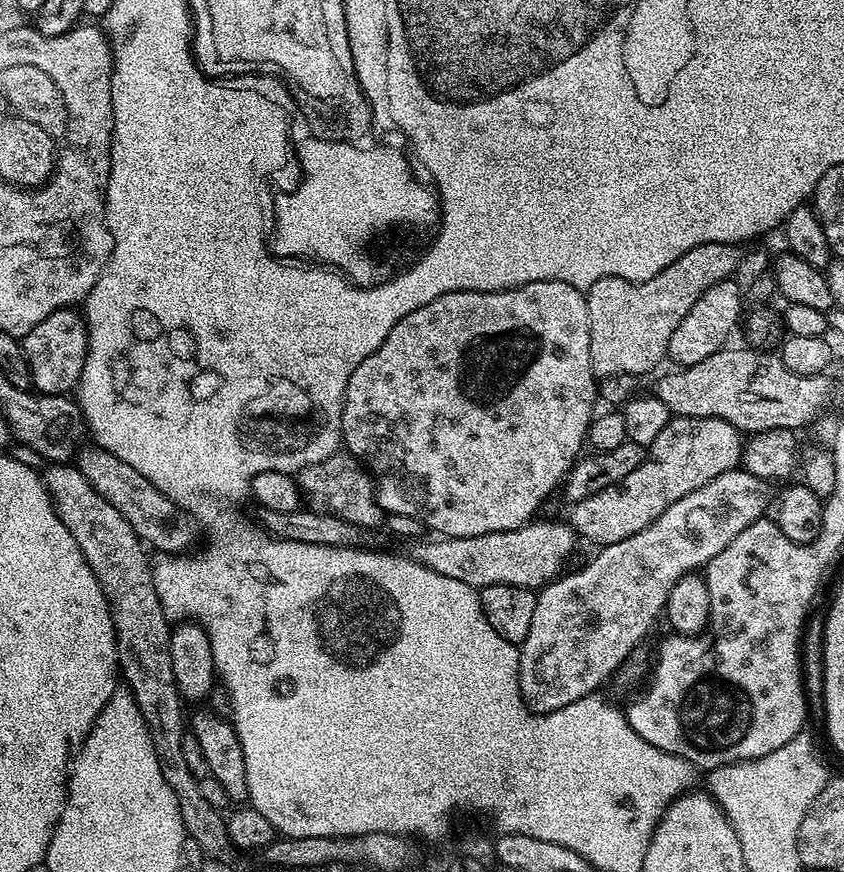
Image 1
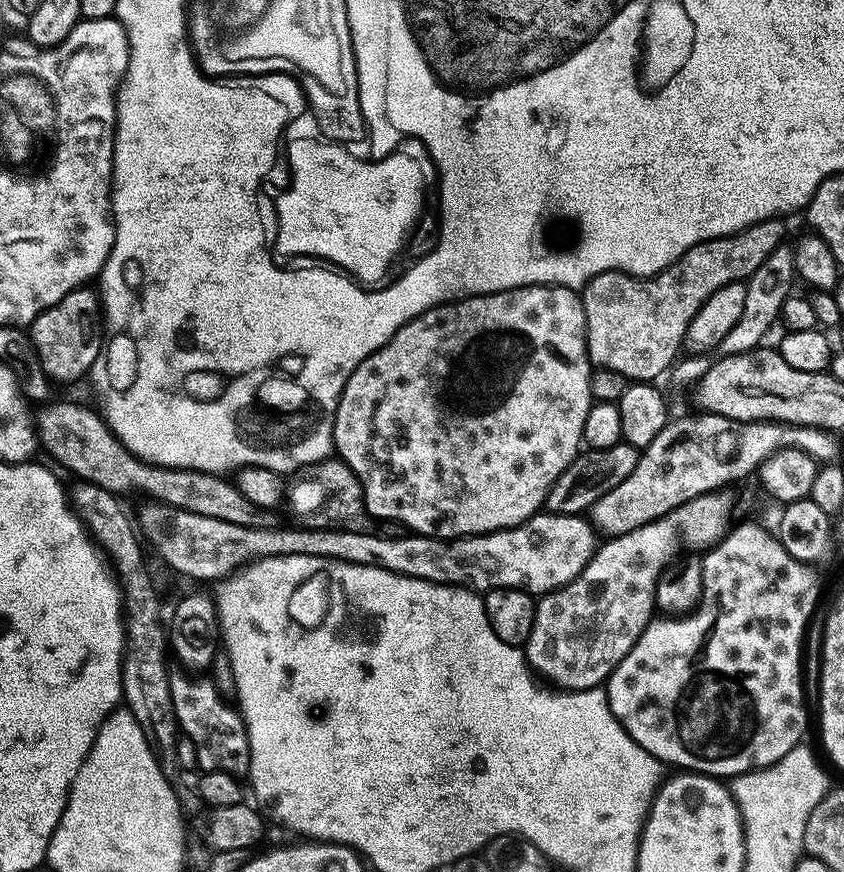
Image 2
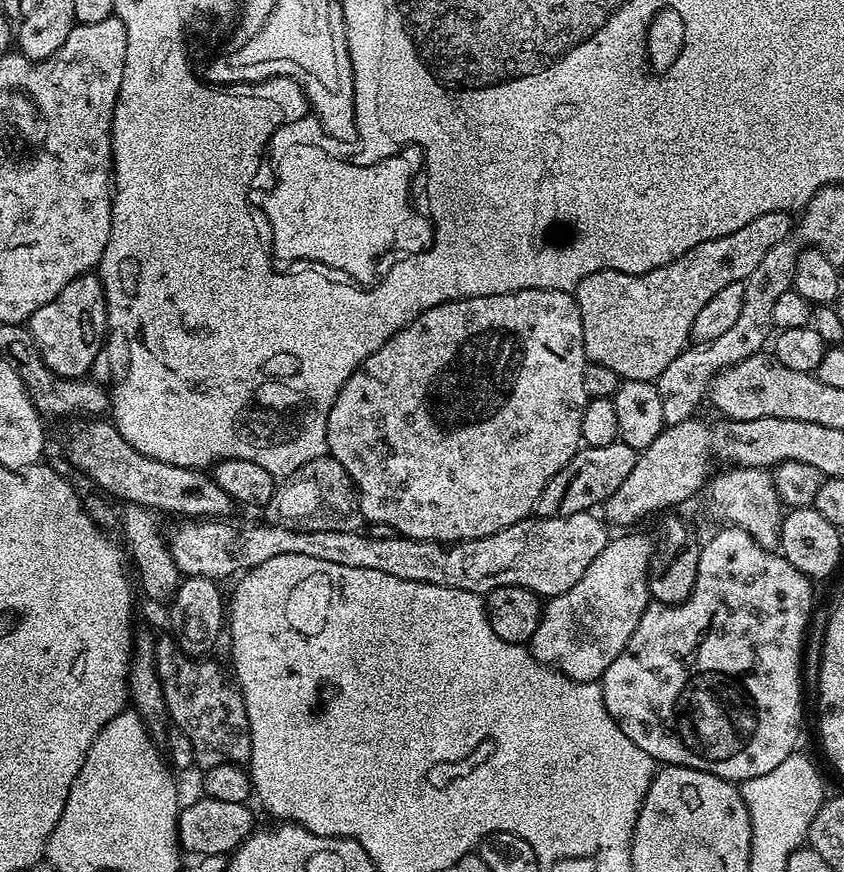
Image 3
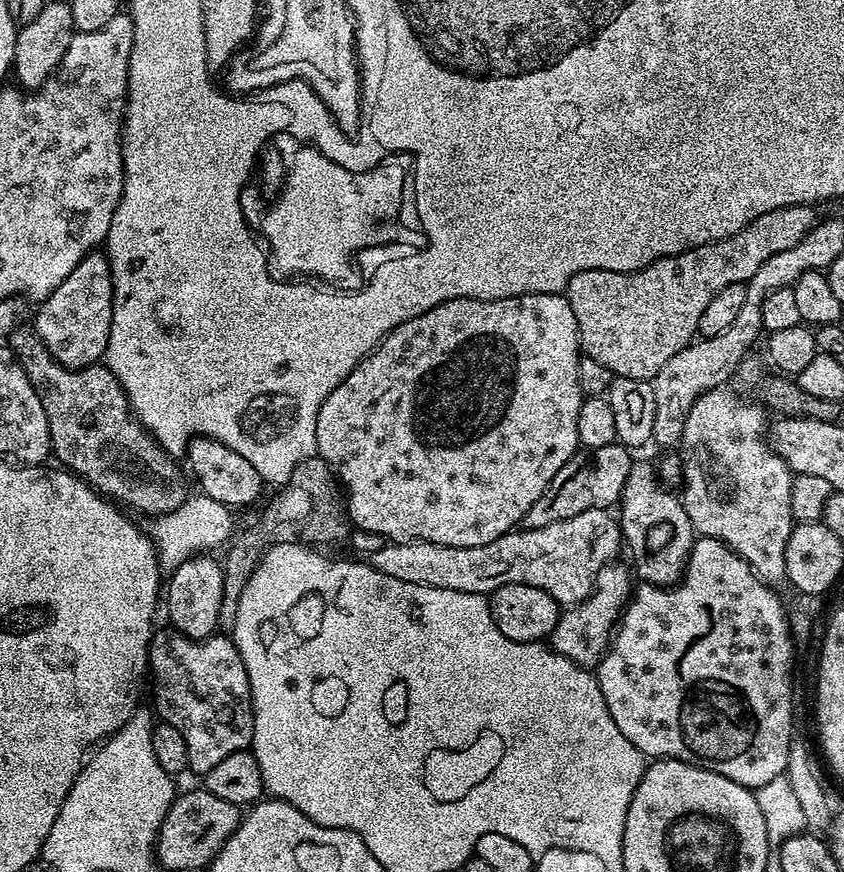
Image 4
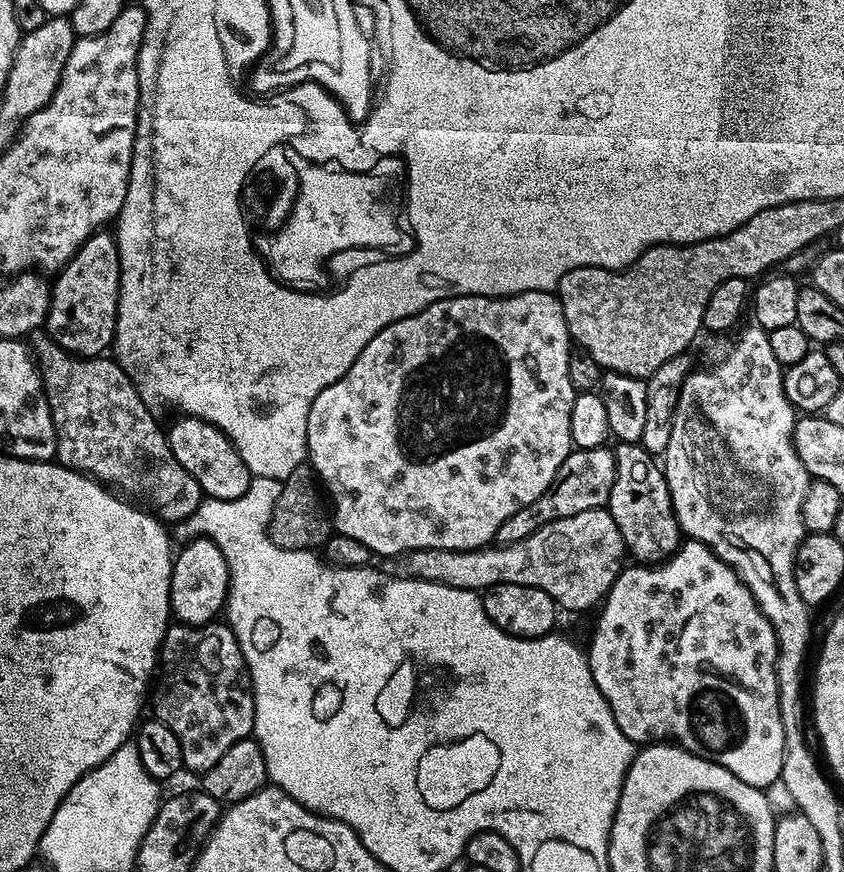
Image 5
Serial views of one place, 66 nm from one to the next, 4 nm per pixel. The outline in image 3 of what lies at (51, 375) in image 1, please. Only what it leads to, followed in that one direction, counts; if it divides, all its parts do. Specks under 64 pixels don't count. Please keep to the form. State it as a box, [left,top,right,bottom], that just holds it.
[26,274,108,380]

